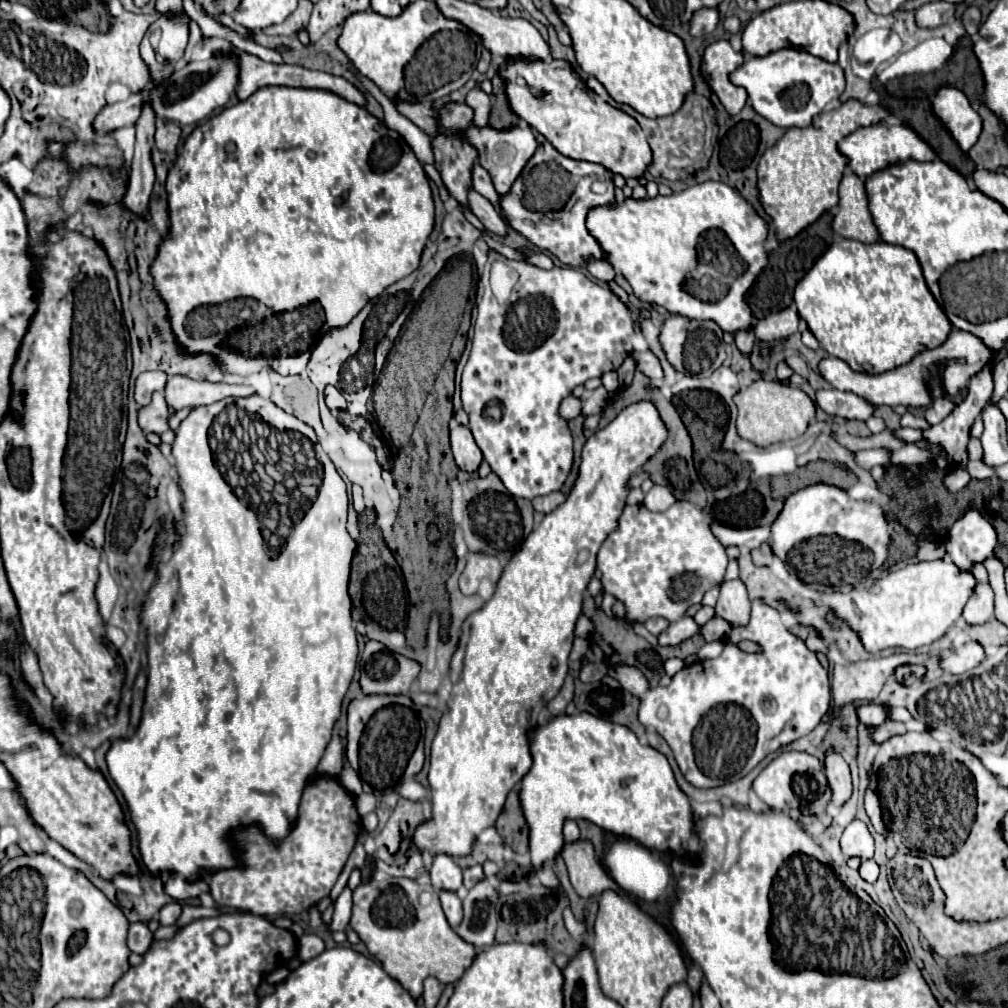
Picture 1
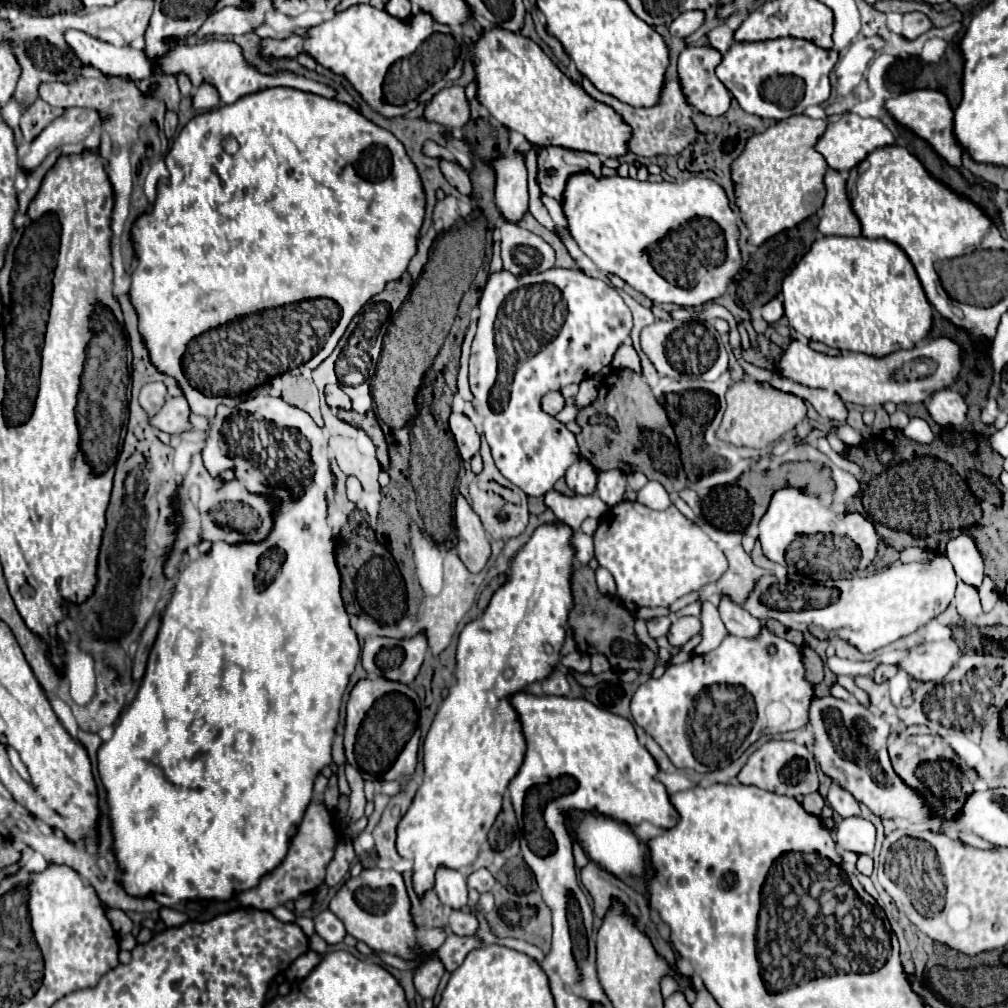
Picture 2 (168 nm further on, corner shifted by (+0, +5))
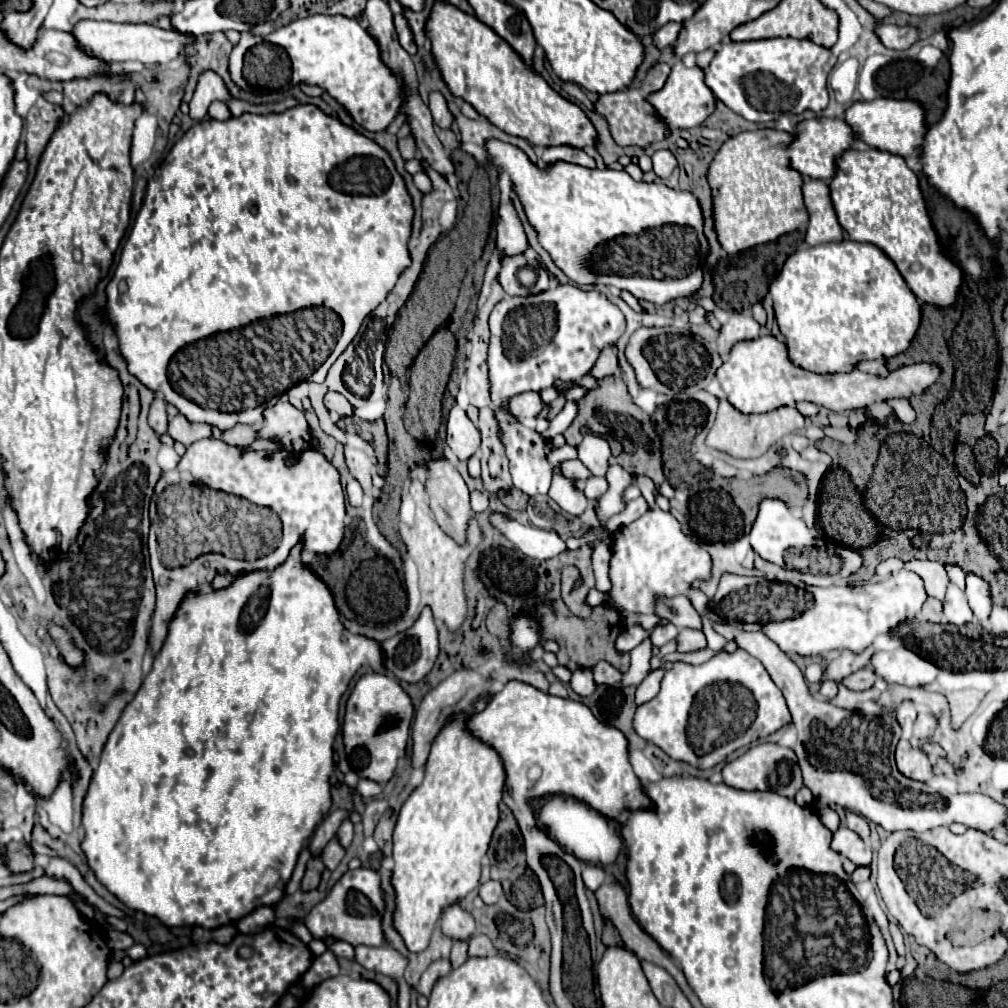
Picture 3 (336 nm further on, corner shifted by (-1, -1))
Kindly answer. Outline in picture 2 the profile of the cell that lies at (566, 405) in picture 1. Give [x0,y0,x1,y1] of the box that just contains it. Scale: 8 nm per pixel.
[542,392,564,416]

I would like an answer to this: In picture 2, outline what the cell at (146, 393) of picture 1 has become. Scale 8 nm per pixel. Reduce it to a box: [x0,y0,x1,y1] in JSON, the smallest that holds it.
[140,382,166,416]

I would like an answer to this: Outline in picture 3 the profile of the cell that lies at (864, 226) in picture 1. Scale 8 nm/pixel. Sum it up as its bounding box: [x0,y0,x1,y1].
[803,180,843,246]

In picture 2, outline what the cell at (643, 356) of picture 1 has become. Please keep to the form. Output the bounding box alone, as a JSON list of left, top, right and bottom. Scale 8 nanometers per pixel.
[612,338,642,372]

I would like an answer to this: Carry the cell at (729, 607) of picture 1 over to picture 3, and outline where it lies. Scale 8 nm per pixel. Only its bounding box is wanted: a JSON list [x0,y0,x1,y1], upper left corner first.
[737,632,1005,832]

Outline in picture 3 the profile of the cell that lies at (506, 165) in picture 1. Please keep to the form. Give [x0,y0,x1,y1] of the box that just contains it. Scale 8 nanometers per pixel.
[497,204,527,258]

